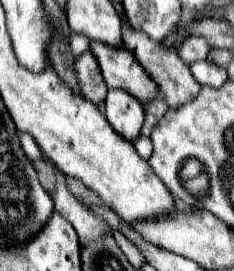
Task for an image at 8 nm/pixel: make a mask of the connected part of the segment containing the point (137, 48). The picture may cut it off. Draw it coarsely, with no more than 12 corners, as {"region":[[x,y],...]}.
{"region":[[122,23],[124,47],[166,95],[170,109],[202,85],[176,53]]}

